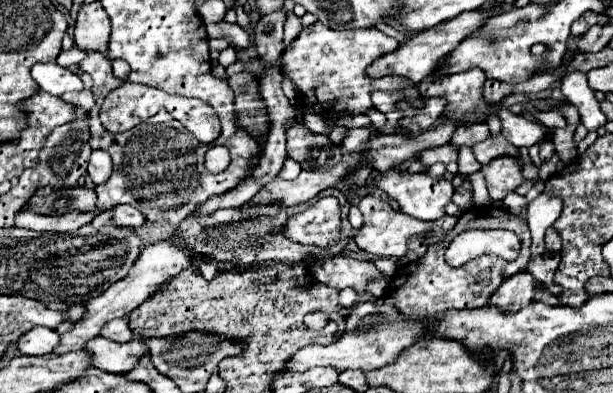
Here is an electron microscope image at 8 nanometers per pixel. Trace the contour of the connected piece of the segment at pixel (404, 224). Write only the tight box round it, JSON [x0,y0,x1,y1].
[355,196,459,258]

